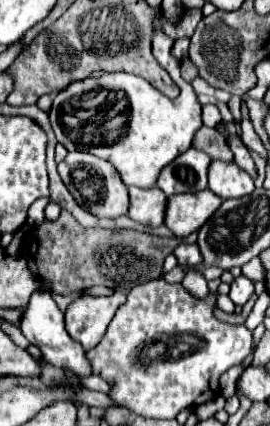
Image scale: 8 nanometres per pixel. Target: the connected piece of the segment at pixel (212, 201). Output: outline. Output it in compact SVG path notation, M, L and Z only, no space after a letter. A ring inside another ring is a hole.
M212 190L186 192L168 196L164 224L174 232L174 236L184 238L198 230L222 204L222 200Z

